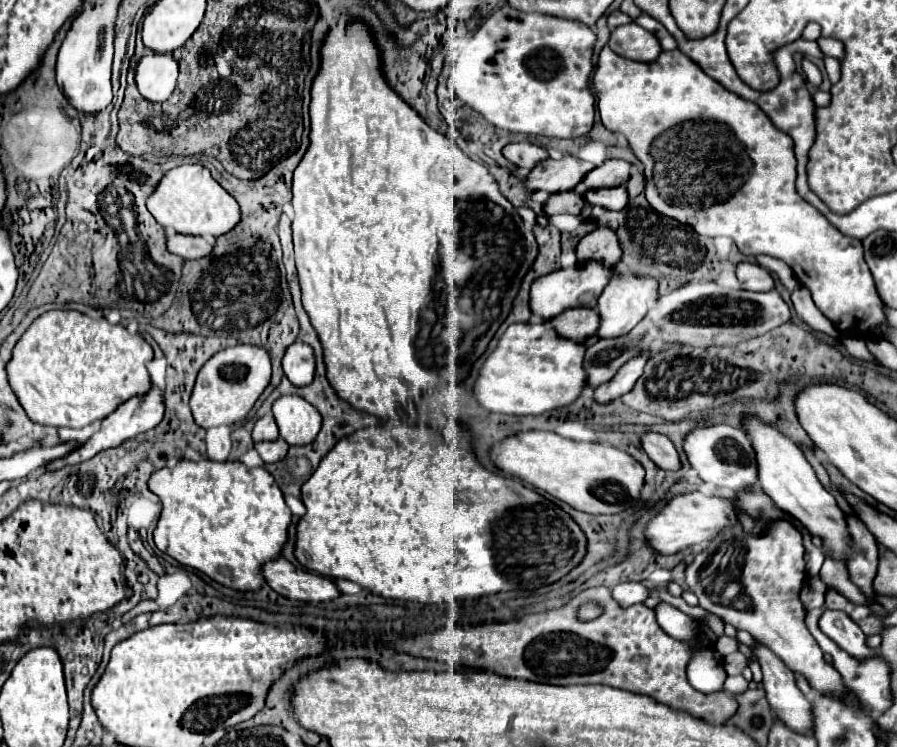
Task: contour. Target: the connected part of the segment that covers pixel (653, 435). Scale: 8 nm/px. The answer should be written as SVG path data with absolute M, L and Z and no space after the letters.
M643 432L639 438L641 438L641 448L659 468L663 468L665 472L675 472L681 468L679 454L667 436L657 432Z

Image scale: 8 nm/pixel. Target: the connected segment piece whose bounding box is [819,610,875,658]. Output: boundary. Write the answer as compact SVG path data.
M825 610L819 618L819 628L827 634L839 648L845 648L855 658L869 658L875 656L873 650L865 646L865 634L859 626L839 610Z

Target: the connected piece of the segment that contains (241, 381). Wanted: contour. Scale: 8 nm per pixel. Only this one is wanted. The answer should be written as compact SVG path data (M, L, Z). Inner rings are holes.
M237 344L217 352L199 372L193 394L191 394L191 412L193 420L201 428L213 428L221 424L233 424L243 420L257 398L263 394L271 378L271 360L269 354L251 344Z

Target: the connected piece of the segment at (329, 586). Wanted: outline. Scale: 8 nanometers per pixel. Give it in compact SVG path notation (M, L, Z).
M277 556L273 562L265 562L261 574L269 588L291 600L323 602L339 596L339 590L333 584L333 580L297 568L291 562L287 562L283 556Z

